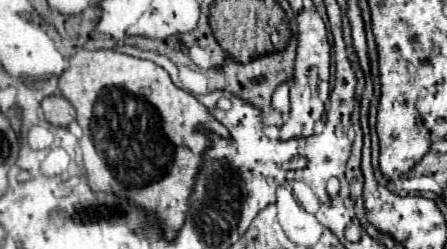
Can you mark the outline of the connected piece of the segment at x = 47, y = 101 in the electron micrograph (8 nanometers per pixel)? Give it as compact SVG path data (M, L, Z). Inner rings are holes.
M46 96L42 100L42 112L54 126L68 126L76 118L74 106L64 96Z

